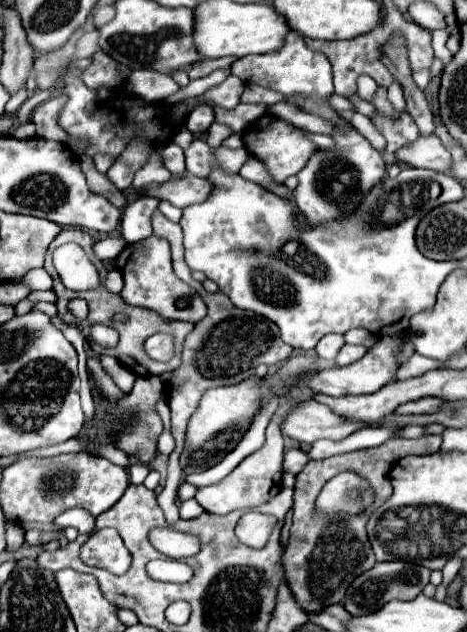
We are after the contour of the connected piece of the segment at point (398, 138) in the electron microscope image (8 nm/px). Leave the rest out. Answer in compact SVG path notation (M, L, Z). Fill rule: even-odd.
M379 88L377 96L373 98L373 104L377 106L379 114L377 118L371 118L377 130L383 132L387 138L387 152L395 154L399 148L415 142L419 138L419 130L411 116L407 112L397 112L391 102L387 100L387 88Z

